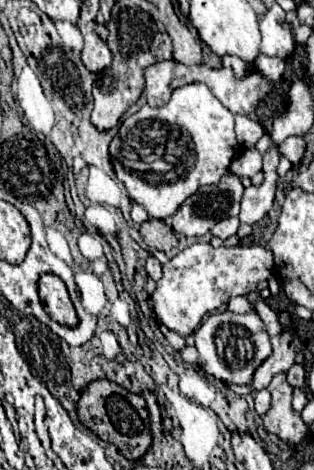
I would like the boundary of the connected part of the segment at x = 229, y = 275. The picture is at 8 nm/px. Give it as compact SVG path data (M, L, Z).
M192 243L164 263L162 269L164 275L156 281L156 291L152 293L152 309L162 325L176 331L180 337L188 337L206 313L216 311L220 305L228 303L230 297L256 291L260 281L270 279L274 275L274 257L272 251L260 245L214 249L210 243Z

